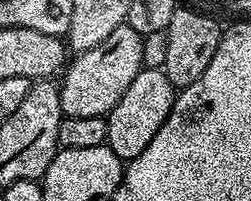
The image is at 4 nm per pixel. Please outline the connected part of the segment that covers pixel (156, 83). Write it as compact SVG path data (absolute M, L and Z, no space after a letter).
M141 69L135 76L135 80L131 80L127 92L123 92L119 104L115 104L115 108L107 116L105 140L111 148L111 152L115 152L115 156L119 156L123 160L139 156L139 152L143 152L143 148L147 148L147 144L151 144L155 132L159 132L159 128L163 128L173 107L174 97L175 87L171 84L171 80L167 80L164 69Z

